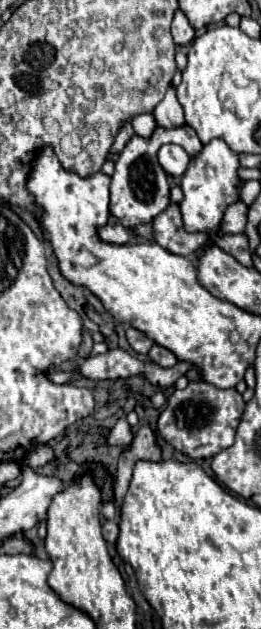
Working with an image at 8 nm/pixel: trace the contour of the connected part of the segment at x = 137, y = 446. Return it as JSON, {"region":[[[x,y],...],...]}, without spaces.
{"region":[[[148,423],[138,429],[130,447],[126,447],[120,455],[116,483],[114,483],[114,495],[116,495],[118,503],[122,503],[126,491],[128,491],[128,483],[130,483],[130,477],[132,477],[132,467],[138,459],[150,459],[150,461],[160,461],[162,459],[162,451],[160,451],[160,445],[156,441],[156,433]]]}

